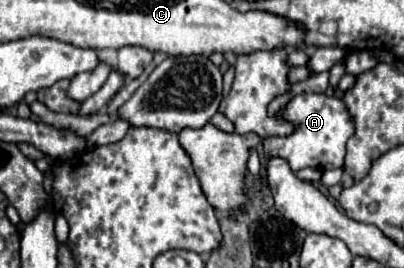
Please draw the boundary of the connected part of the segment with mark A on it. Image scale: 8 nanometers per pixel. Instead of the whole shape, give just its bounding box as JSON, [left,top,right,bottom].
[262,93,354,173]

